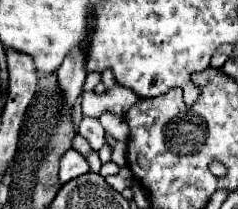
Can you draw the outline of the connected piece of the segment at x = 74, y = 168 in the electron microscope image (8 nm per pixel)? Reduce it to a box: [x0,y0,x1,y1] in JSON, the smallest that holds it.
[59,149,89,183]

